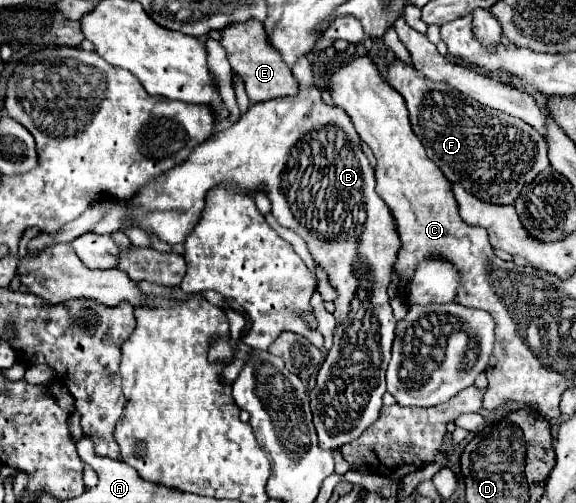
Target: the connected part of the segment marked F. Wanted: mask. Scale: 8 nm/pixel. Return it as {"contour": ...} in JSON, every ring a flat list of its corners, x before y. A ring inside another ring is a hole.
{"contour":[[401,60,389,64,387,82,405,98,413,132,423,142,427,156,453,184,461,184,479,200,513,204,521,188,549,168,545,138,523,120,485,108,445,82,431,82]]}

